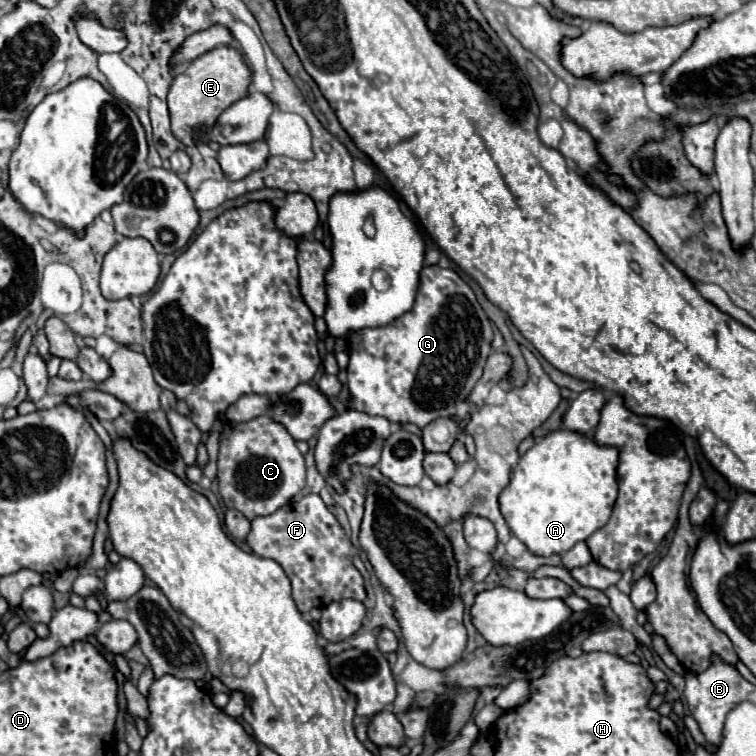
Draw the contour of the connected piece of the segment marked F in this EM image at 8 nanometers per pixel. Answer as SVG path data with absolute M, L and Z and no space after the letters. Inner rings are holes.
M306 495L298 501L290 501L276 513L254 517L250 523L252 529L246 537L248 547L256 555L274 559L282 565L292 581L294 601L302 615L308 615L312 607L326 607L332 601L366 599L364 579L352 563L352 541L318 495Z

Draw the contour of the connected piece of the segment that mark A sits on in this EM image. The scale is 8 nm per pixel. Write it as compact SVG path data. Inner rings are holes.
M558 429L548 433L542 441L530 447L518 461L508 487L500 493L500 511L512 531L534 555L550 557L554 553L564 553L572 549L578 541L586 541L596 529L608 523L612 507L618 497L618 449L608 445L598 445L594 439L570 431Z

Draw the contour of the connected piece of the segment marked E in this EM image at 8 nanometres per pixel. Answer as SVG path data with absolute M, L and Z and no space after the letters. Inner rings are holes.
M222 45L216 47L202 57L194 59L182 73L174 77L174 83L168 93L170 121L172 133L184 145L202 145L208 143L208 137L224 109L234 105L236 101L250 95L252 71L248 69L242 53L236 47Z

